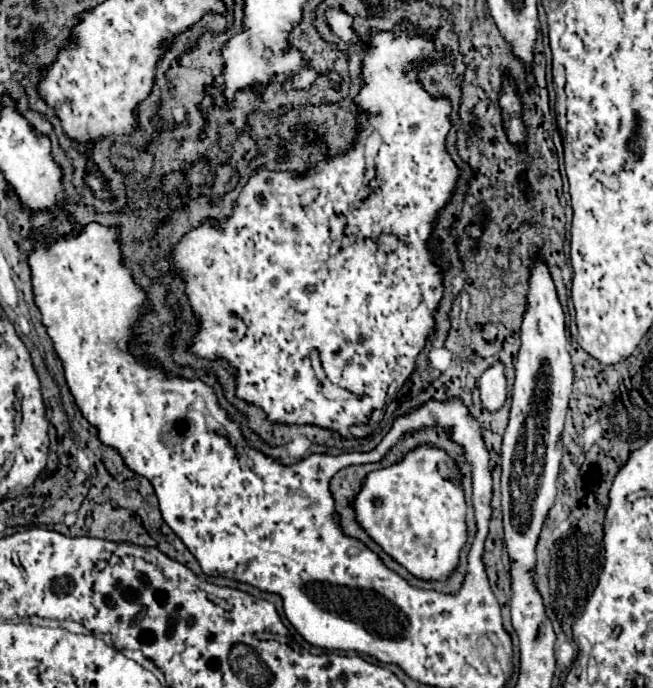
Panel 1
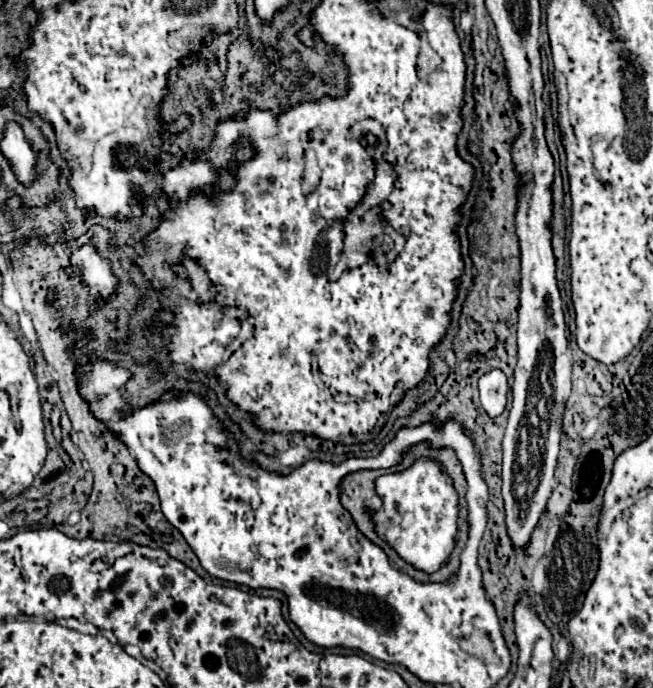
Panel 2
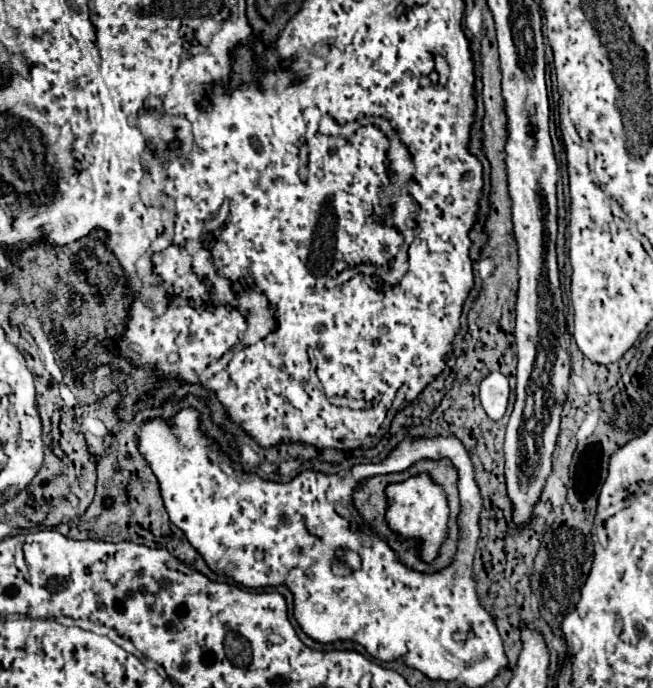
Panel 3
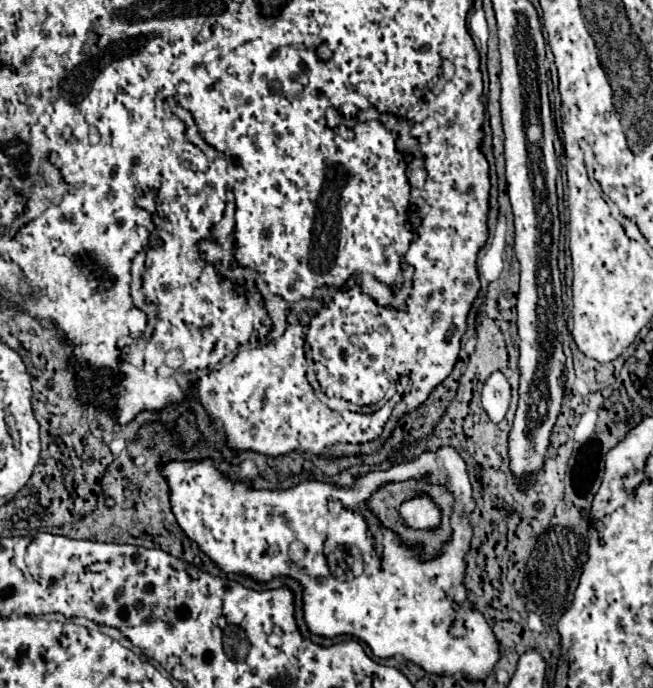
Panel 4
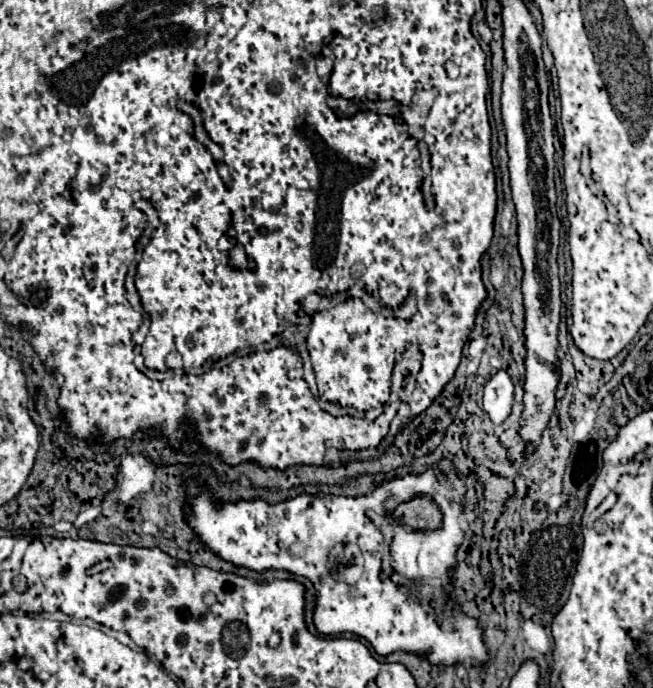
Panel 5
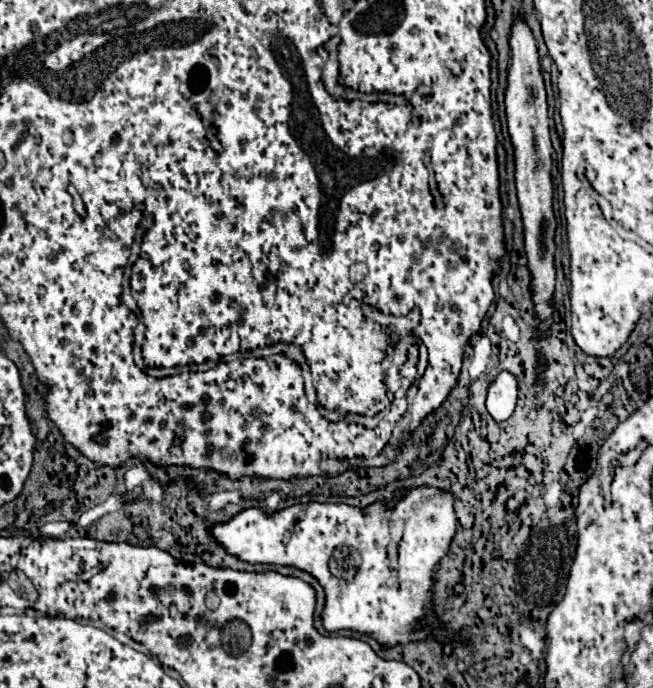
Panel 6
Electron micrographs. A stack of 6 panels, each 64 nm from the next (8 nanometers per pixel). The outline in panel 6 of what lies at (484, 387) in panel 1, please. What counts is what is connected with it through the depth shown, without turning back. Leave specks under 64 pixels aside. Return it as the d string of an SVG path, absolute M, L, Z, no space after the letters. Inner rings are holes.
M500 372L496 380L488 386L488 396L486 396L486 410L496 422L504 422L512 416L514 406L516 406L516 396L518 396L518 382L516 376L510 372Z

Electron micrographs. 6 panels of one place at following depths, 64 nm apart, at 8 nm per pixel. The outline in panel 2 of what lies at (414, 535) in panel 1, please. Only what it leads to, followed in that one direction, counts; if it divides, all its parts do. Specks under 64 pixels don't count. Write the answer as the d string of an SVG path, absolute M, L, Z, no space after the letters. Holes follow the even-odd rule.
M420 458L402 472L378 476L374 480L376 494L382 498L382 508L370 518L376 534L396 550L396 554L426 574L440 570L448 560L458 540L458 492L452 478L436 460Z

